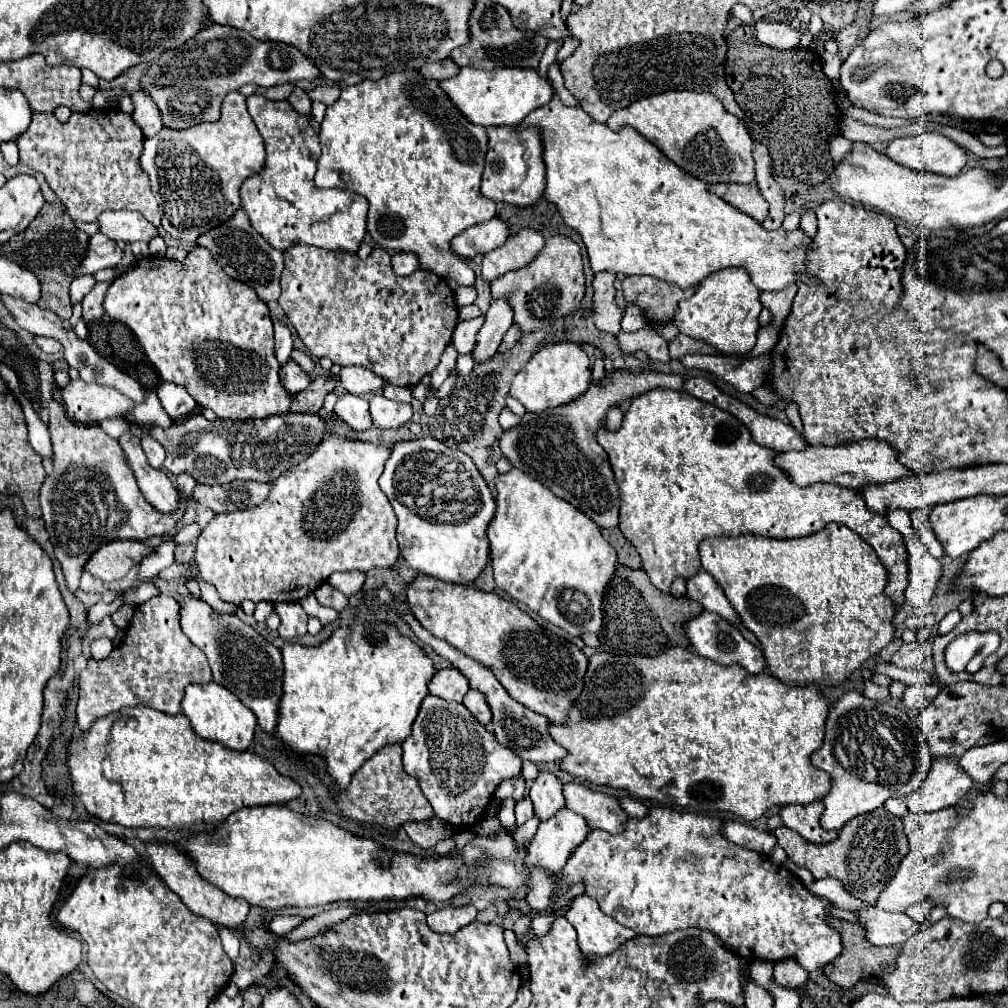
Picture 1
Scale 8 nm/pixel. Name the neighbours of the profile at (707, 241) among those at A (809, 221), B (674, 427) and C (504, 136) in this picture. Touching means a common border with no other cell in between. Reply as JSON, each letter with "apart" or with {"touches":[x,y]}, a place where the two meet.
{"A":{"touches":[803,233]},"B":"apart","C":{"touches":[541,152]}}

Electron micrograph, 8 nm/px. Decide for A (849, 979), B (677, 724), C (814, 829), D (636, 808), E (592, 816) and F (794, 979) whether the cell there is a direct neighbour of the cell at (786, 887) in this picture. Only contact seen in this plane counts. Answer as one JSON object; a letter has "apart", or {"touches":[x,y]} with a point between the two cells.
{"A":{"touches":[840,939]},"B":{"touches":[684,809]},"C":"apart","D":{"touches":[641,817]},"E":{"touches":[610,832]},"F":{"touches":[795,960]}}

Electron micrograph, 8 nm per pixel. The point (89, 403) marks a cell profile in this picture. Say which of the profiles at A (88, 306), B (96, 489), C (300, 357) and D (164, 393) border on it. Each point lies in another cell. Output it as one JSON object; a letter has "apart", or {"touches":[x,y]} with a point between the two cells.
{"A":"apart","B":{"touches":[77,421]},"C":"apart","D":"apart"}

